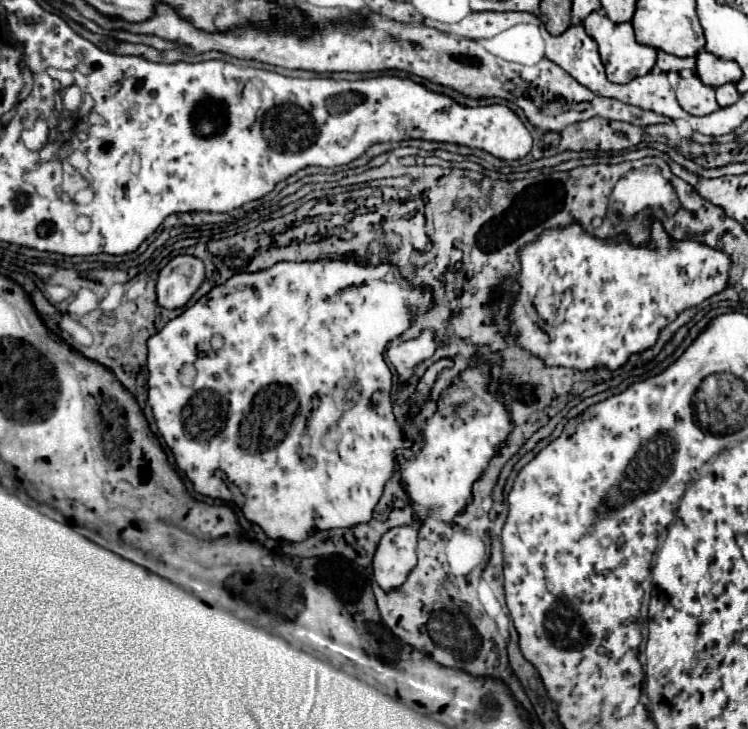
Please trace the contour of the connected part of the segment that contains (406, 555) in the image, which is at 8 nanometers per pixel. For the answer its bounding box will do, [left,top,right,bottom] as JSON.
[373,526,417,592]

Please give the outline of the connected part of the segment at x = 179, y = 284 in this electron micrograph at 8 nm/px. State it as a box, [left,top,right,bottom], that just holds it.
[157,256,205,310]

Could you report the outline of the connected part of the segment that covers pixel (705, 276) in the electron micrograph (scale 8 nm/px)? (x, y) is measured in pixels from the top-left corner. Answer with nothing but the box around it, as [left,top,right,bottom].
[511,222,729,370]

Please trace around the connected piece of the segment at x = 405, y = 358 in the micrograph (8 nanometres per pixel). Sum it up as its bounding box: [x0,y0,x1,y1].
[387,332,435,380]

